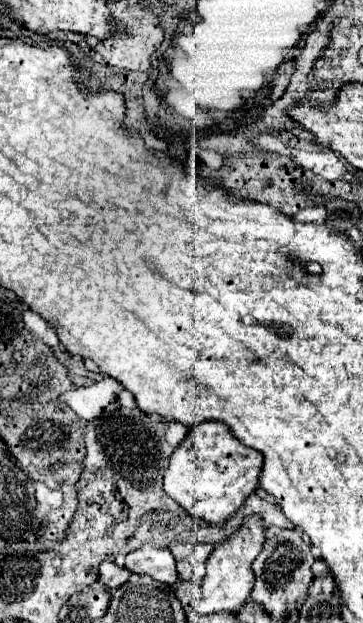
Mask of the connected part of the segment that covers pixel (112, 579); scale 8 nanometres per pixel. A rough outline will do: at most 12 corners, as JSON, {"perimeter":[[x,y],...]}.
{"perimeter":[[112,560],[100,564],[98,572],[108,590],[120,588],[128,578],[128,570]]}

